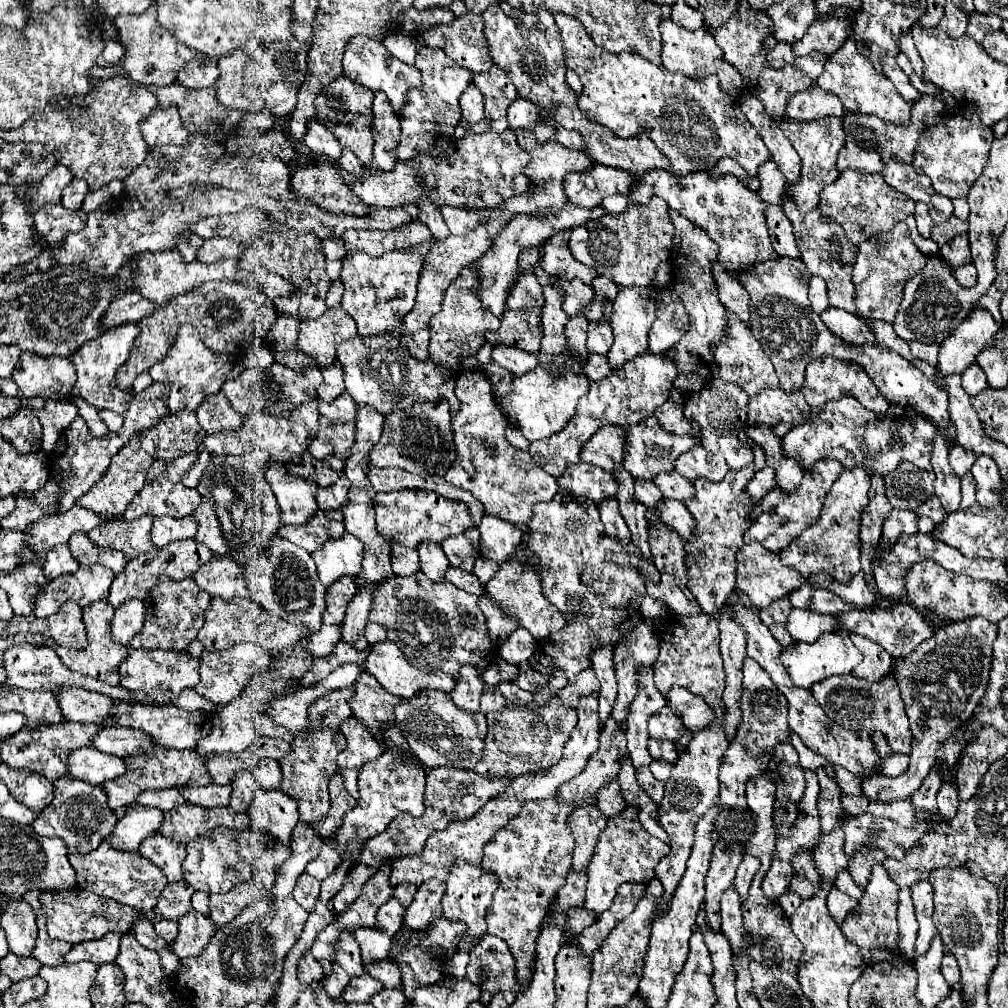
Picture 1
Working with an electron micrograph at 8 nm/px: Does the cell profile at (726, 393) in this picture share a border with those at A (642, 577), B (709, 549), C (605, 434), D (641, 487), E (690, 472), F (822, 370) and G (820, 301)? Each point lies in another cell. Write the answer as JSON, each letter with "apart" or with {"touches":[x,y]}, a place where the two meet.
{"A":"apart","B":{"touches":[741,468]},"C":"apart","D":"apart","E":{"touches":[715,453]},"F":"apart","G":"apart"}

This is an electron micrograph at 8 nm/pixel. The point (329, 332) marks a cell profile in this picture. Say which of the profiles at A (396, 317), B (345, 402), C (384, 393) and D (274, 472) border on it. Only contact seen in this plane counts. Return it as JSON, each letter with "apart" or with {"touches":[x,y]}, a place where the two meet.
{"A":{"touches":[351,317]},"B":"apart","C":{"touches":[339,343]},"D":"apart"}

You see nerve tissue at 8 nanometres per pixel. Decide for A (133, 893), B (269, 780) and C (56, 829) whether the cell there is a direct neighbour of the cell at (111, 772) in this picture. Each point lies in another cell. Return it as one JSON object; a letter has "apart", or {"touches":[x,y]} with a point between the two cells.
{"A":"apart","B":"apart","C":{"touches":[84,781]}}

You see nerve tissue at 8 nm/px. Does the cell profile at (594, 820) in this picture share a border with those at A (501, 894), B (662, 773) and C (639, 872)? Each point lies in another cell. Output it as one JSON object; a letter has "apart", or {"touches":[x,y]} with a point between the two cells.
{"A":{"touches":[573,838]},"B":"apart","C":{"touches":[596,846]}}

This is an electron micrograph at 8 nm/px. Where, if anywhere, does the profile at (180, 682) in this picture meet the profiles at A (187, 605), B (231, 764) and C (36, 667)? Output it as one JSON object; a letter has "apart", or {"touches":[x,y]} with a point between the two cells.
{"A":{"touches":[158,649]},"B":"apart","C":{"touches":[125,688]}}

